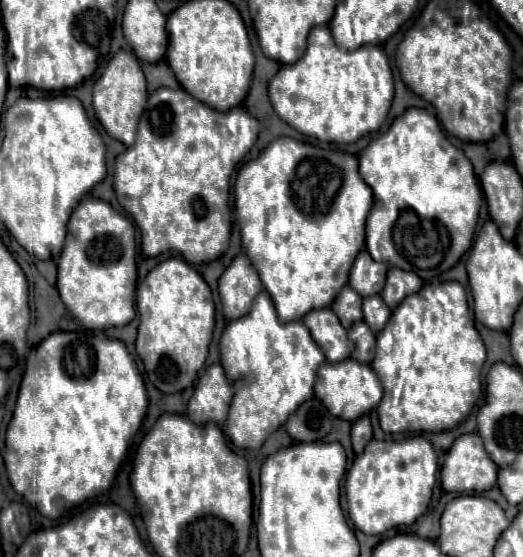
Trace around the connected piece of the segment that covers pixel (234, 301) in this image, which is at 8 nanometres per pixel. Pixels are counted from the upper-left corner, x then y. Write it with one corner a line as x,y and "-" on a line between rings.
238,254
220,276
218,292
226,320
236,320
250,312
254,298
262,292
262,282
246,254

